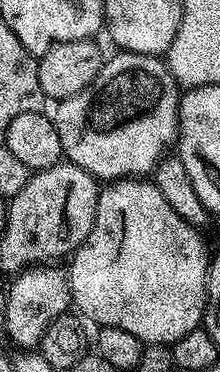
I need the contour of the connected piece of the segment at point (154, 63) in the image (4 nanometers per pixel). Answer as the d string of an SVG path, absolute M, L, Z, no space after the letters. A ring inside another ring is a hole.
M119 51L104 62L97 77L93 77L91 84L81 89L81 93L58 100L56 107L59 108L53 111L53 118L61 137L63 154L99 181L146 176L168 150L167 142L176 138L180 98L180 88L160 56Z

